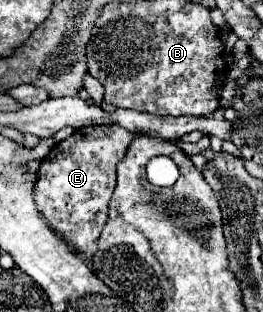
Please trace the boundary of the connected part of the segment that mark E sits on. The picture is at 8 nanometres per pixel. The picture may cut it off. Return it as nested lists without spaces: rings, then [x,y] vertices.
[[[84,126],[58,142],[40,162],[34,202],[50,228],[82,258],[92,258],[108,218],[110,196],[116,188],[116,164],[124,158],[132,134],[122,126]]]

